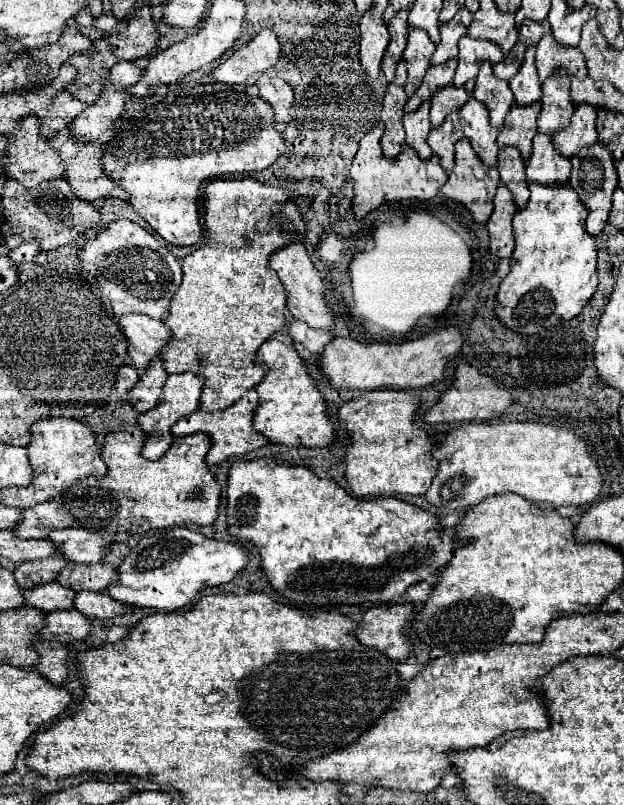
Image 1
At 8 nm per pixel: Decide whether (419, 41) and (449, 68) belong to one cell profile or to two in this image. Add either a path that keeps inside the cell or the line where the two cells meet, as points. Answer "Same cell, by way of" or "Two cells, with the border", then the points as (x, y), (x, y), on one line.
Two cells, with the border (407, 98), (412, 97), (418, 90), (418, 87), (420, 87), (424, 80), (426, 71), (431, 66)

